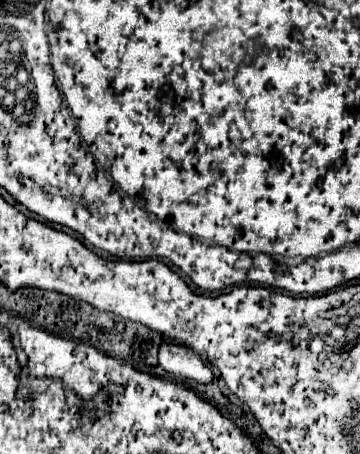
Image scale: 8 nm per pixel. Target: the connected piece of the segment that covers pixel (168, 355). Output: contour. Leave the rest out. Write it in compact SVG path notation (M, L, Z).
M168 344L160 346L160 366L176 376L196 380L200 384L212 382L212 370L204 364L204 360L186 346Z

